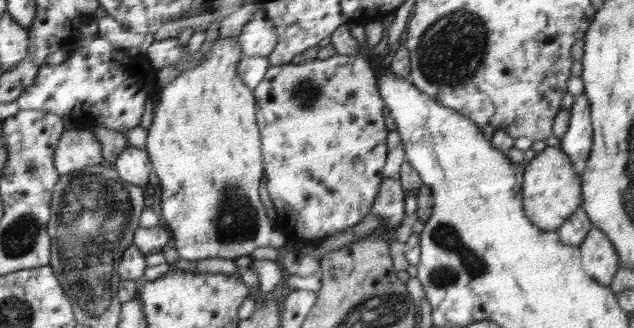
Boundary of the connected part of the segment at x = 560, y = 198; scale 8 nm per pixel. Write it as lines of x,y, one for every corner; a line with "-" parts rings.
558,145
545,147
524,165
521,198
525,216
545,232
557,230
581,204
581,183
581,178
573,170
569,156
562,148

